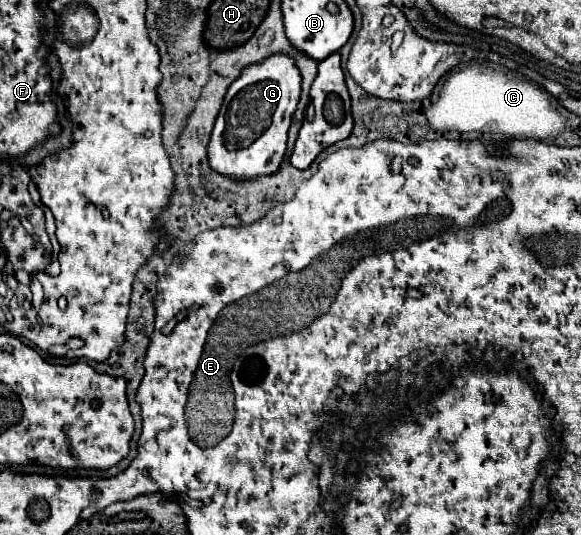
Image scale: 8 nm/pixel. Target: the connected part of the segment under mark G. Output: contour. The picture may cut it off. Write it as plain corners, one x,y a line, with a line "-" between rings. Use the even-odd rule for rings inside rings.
273,53
271,57
259,61
259,65
249,65
243,69
243,73
229,85
217,115
207,147
209,165
217,173
237,179
275,173
285,155
287,129
297,109
299,95
301,73
295,59
287,57
285,53

